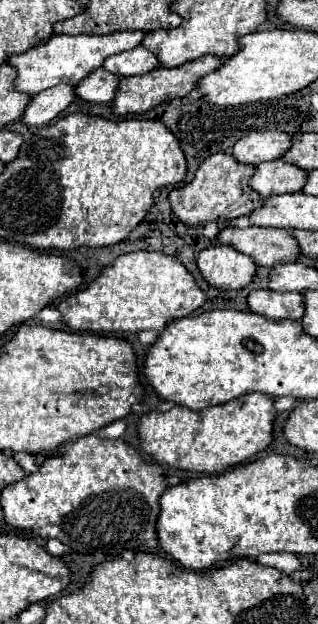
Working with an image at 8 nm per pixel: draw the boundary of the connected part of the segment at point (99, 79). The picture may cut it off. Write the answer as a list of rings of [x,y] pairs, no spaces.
[[[100,68],[76,86],[76,94],[86,102],[112,102],[118,90],[118,82],[118,74]]]

